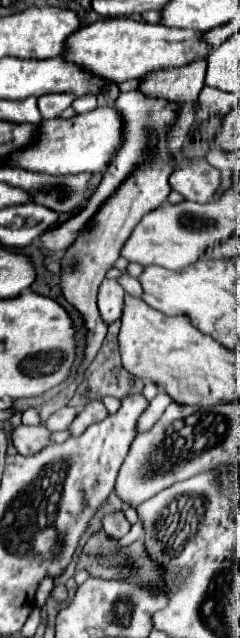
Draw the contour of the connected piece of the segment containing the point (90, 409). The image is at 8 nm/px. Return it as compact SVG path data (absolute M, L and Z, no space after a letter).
M89 402L79 414L77 418L69 424L69 434L71 436L79 436L81 432L85 432L87 426L91 426L93 422L101 422L107 416L107 410L103 406L103 402Z

